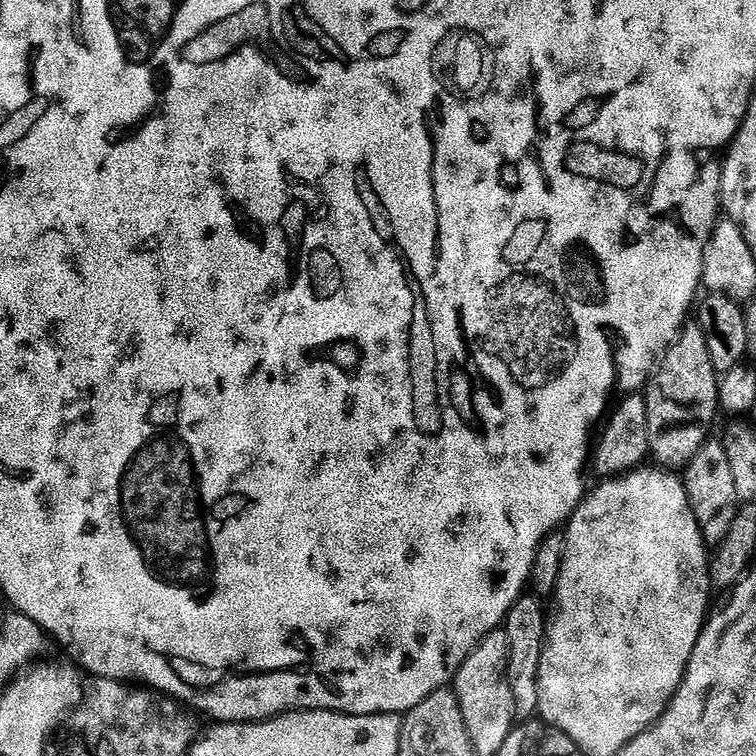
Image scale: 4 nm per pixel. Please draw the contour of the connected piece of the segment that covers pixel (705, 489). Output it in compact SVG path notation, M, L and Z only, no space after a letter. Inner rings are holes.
M716 438L709 439L688 467L683 469L682 479L692 512L696 515L696 521L700 527L700 533L704 535L705 544L719 546L731 530L742 504L738 486L734 486L734 473L730 471L730 458L726 458L723 443Z

